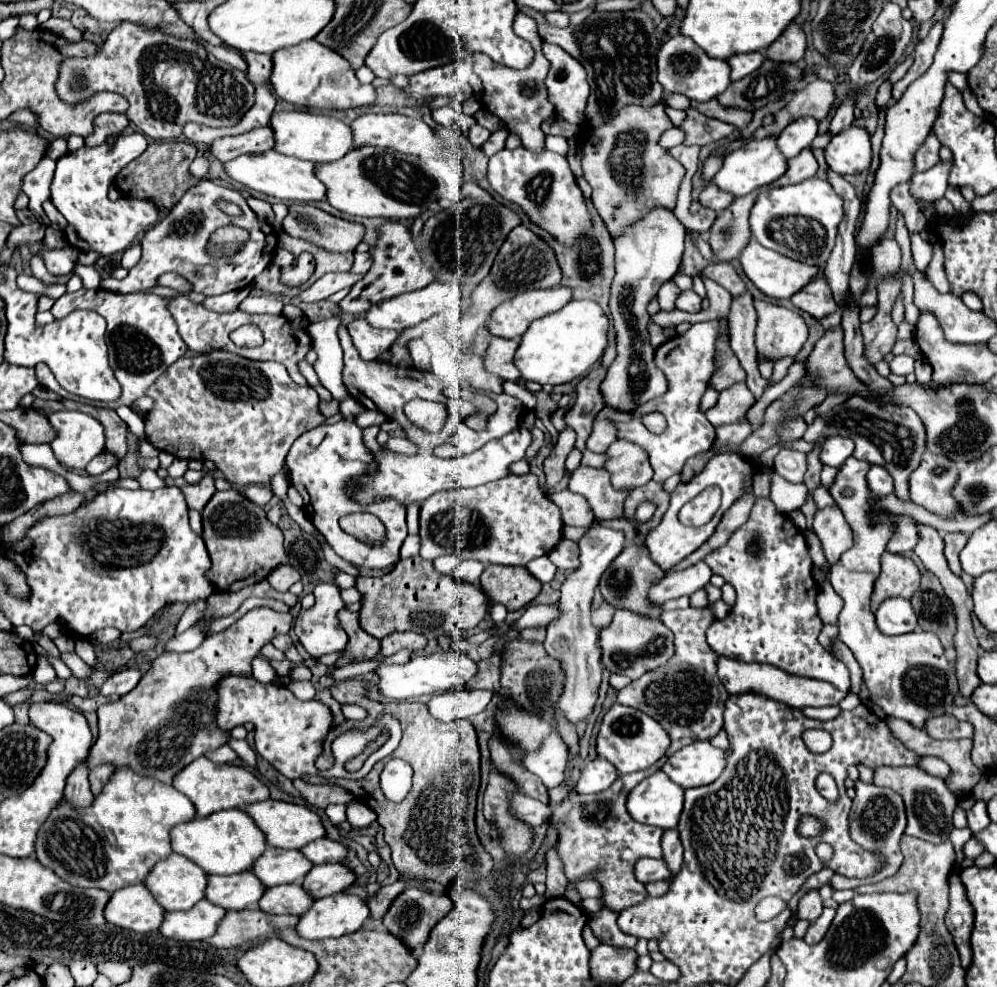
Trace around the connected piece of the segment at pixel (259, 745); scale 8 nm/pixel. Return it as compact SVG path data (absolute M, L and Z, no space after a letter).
M221 677L221 681L215 685L215 693L217 693L217 725L223 731L229 731L237 725L243 725L247 721L251 721L257 731L255 731L255 749L257 753L269 761L277 771L281 773L319 773L315 767L315 759L321 755L321 743L323 737L327 735L327 731L331 729L331 713L329 707L323 705L321 701L313 703L305 703L299 701L285 685L265 685L259 683L253 677Z

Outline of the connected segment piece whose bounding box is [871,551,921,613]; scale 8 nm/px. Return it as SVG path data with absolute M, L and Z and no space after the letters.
M889 551L881 557L881 575L875 581L875 591L871 597L871 611L875 613L879 605L889 597L911 599L919 589L921 573L917 565L903 555L891 555Z

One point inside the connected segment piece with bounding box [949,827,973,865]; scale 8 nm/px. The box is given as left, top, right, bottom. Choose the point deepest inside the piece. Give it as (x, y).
(959, 837)

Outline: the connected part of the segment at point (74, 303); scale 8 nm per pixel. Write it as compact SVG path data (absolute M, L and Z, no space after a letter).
M79 289L75 293L61 295L55 305L51 307L51 313L55 319L67 317L75 309L93 309L101 317L107 319L107 345L111 353L111 367L115 371L117 381L121 383L121 397L113 403L101 403L95 401L93 405L107 405L111 409L119 405L131 405L133 401L145 397L147 389L157 381L157 377L165 371L165 367L173 365L179 357L185 355L187 345L181 339L177 331L177 323L169 311L169 301L157 295L121 295L105 289Z

